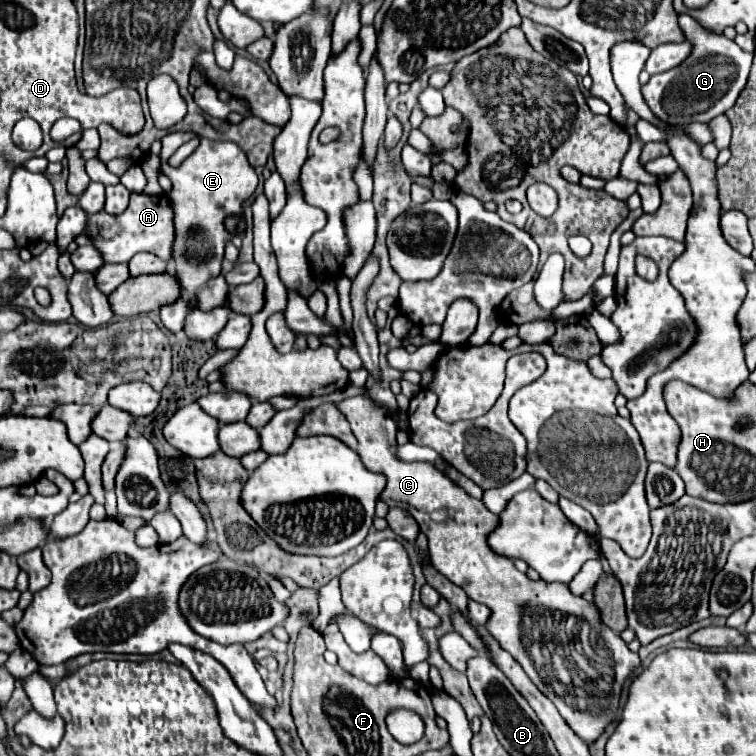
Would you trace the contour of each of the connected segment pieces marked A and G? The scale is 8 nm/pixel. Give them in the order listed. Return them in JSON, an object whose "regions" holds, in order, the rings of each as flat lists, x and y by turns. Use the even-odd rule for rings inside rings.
{"regions":[[[132,193,130,205,126,211,118,215,110,215,106,211,90,213,84,233,90,237,92,245,98,249,106,263,128,263,136,253,154,253,164,261,170,261,170,245,174,239,172,213,168,199,164,195,144,195]],[[678,15,678,25,686,37,686,41,692,43,692,53,688,55,688,59,666,71,660,75,650,77,650,81,646,85,642,85,642,95,646,105,650,107,650,111,660,119,660,121,678,121,682,125,696,121,708,123,714,117,726,113,738,99,740,91,746,85,748,73,750,73,750,65,752,65,752,53,742,51,734,41,726,39,724,35,712,35,706,33,690,15],[678,95,678,103,680,103,680,111,670,113,670,103,674,103,674,97],[696,105,698,105,698,113,696,113]]]}

